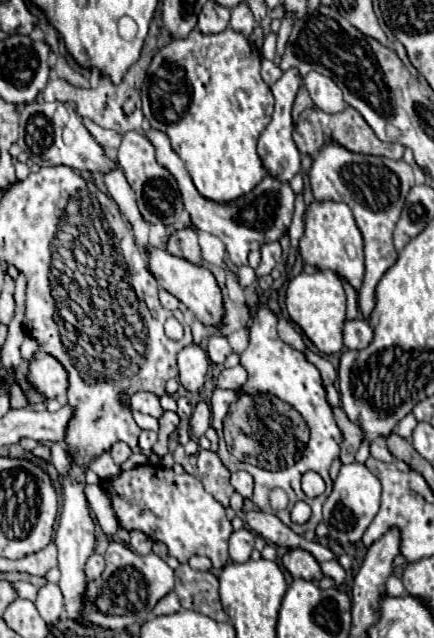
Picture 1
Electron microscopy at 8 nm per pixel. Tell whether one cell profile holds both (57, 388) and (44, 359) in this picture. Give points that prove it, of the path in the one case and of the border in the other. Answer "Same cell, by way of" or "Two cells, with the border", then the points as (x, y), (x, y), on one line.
Same cell, by way of (55, 386)

